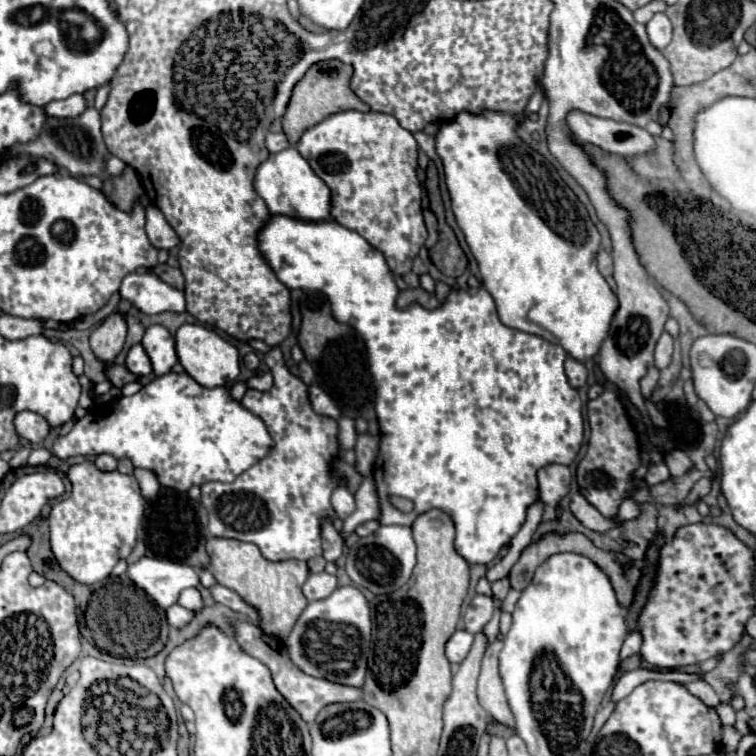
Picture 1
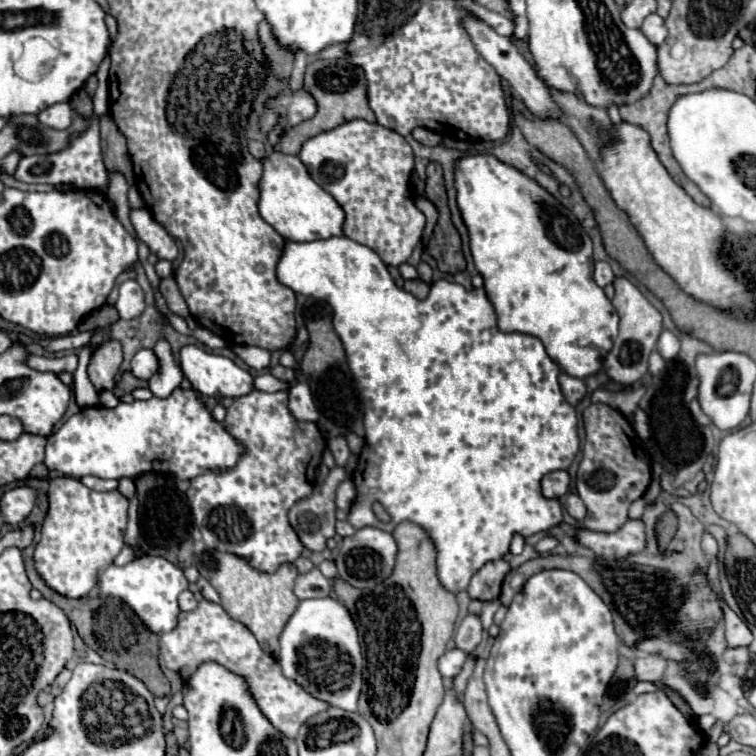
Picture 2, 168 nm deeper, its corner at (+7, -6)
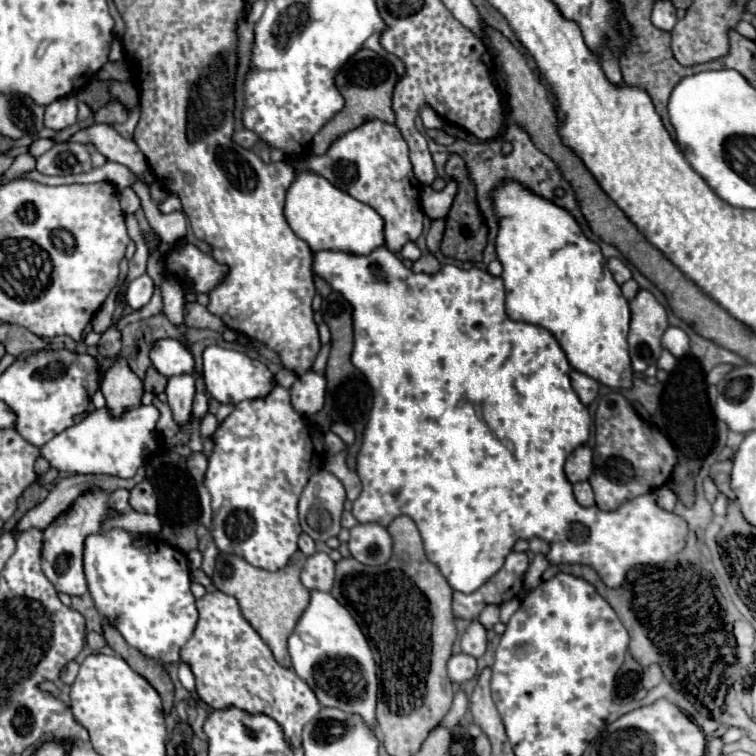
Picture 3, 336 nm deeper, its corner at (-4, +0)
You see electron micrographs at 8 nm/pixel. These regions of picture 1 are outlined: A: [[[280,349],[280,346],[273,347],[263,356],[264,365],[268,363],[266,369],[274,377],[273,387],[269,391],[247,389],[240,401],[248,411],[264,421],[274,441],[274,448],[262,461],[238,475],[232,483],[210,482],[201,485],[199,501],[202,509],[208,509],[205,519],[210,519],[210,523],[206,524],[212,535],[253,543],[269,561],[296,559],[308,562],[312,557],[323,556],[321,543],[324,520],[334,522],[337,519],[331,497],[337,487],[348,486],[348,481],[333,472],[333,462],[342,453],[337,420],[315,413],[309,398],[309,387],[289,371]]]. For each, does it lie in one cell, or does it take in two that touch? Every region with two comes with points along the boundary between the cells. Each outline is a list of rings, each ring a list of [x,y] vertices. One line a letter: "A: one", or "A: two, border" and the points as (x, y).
A: one

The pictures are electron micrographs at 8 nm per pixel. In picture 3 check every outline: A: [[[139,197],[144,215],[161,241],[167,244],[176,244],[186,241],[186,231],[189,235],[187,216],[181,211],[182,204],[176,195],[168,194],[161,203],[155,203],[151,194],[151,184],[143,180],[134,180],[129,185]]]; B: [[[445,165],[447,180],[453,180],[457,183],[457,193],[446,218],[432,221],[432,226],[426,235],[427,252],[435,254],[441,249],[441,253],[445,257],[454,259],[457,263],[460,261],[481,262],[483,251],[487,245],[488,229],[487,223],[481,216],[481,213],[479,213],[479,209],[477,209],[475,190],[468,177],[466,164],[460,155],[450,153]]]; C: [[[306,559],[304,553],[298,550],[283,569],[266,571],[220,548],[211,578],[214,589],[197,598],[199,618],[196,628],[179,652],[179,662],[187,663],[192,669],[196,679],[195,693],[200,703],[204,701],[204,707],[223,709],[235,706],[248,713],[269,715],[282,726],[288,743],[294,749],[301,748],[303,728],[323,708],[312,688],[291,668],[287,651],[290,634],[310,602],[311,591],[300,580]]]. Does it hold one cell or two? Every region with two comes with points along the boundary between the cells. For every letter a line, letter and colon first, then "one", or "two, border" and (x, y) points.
A: two, border (157, 204), (157, 208), (164, 213), (180, 210)
B: two, border (445, 219), (442, 234), (440, 248)
C: two, border (214, 589), (229, 594), (237, 601), (241, 614), (270, 648), (274, 657), (290, 668)

